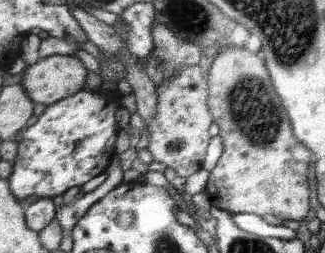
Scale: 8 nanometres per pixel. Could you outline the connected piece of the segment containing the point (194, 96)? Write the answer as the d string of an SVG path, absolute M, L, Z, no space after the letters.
M189 65L171 79L163 77L162 82L156 91L157 115L145 121L150 133L146 148L155 161L165 163L181 177L189 177L202 168L210 140L209 126L214 122L207 107L207 79L199 65Z

